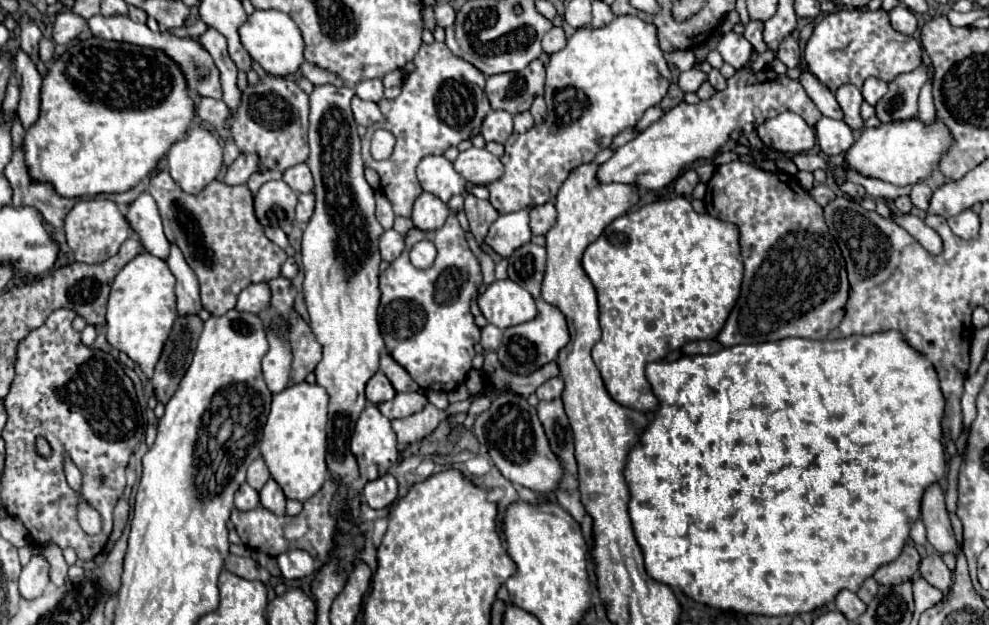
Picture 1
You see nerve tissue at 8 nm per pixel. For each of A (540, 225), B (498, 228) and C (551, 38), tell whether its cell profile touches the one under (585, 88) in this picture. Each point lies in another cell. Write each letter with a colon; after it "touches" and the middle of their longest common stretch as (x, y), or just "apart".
A: touches (540, 205)
B: touches (515, 210)
C: touches (563, 46)

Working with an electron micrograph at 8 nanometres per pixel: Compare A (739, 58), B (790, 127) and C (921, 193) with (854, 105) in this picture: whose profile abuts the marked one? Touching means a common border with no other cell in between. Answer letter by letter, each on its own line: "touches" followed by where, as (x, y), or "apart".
A: apart
B: apart
C: apart

